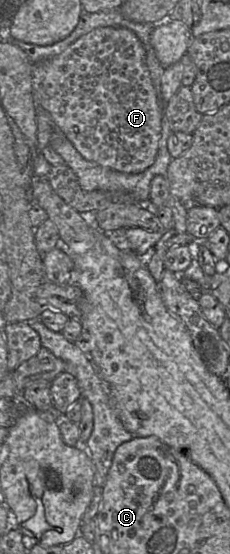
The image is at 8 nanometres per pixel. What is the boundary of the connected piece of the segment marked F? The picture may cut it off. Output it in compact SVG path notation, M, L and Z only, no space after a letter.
M100 27L81 36L62 53L52 58L33 63L32 68L32 95L35 105L39 109L47 111L55 125L89 161L96 162L101 166L111 168L124 173L141 173L149 168L156 159L158 145L161 138L162 118L164 114L156 89L150 77L146 64L146 51L134 32L124 27Z

